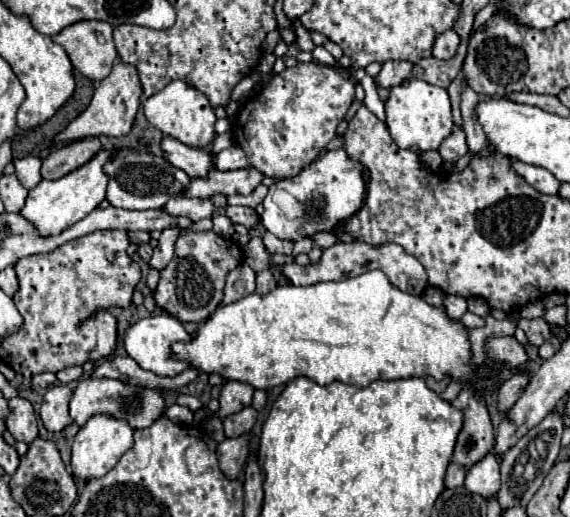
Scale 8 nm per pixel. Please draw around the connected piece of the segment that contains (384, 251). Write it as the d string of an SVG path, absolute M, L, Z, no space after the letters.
M364 241L340 243L340 245L330 247L330 249L324 249L320 263L310 263L306 267L302 267L298 263L290 263L290 265L276 265L276 269L282 271L282 275L292 285L314 285L314 283L322 283L322 281L342 281L342 279L350 279L350 277L362 275L366 271L380 269L380 271L384 271L388 275L392 285L400 287L406 293L412 293L412 295L420 297L420 295L424 295L424 289L428 287L426 269L420 265L420 261L416 257L408 255L396 243L384 243L384 245L368 245Z

